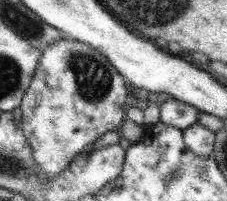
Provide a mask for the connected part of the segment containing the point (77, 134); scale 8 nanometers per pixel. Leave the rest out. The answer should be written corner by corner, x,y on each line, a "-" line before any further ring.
60,39
50,43
41,53
36,74
22,99
22,132
33,148
33,158
41,169
42,176
52,178
68,168
74,157
87,151
110,130
119,130
126,120
126,96
131,91
125,78
110,64
110,61
94,47
80,41

